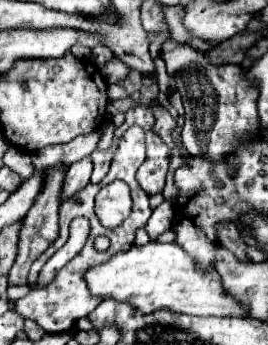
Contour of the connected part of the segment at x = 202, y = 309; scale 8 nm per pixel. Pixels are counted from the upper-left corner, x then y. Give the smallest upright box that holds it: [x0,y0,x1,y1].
[86,243,246,317]

